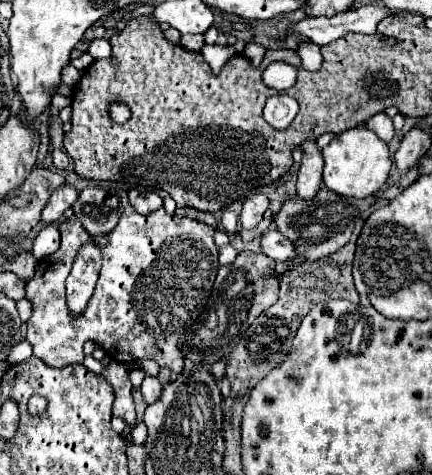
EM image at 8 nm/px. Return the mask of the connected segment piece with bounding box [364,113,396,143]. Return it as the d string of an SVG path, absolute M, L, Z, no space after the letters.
M378 113L376 117L368 119L364 125L366 125L370 131L374 131L374 133L376 133L382 141L386 141L386 143L390 143L392 137L396 135L394 125L392 125L392 119L390 119L386 113Z

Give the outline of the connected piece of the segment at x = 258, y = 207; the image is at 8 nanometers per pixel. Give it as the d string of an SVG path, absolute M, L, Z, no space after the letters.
M264 193L250 195L244 201L244 207L242 207L242 213L240 213L242 227L244 229L254 229L262 221L262 215L264 215L266 209L268 209L268 197Z

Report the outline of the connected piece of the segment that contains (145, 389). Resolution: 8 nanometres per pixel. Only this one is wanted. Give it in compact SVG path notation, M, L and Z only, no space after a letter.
M146 375L146 377L144 377L144 381L142 381L142 387L140 387L140 391L142 391L142 395L144 395L146 403L154 403L154 401L158 399L160 391L162 391L162 385L160 385L160 381L158 381L156 377L150 377L150 375Z

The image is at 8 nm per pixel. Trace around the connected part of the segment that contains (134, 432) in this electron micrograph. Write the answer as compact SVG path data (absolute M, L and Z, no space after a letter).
M138 421L138 423L130 425L128 427L128 435L130 435L130 439L132 439L134 445L142 445L146 441L146 427L144 427L144 423Z

